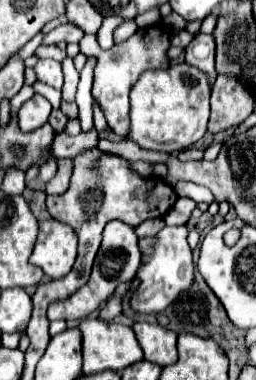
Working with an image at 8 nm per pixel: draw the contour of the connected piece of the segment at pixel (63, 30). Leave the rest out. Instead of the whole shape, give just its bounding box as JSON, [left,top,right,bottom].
[42,22,84,46]

